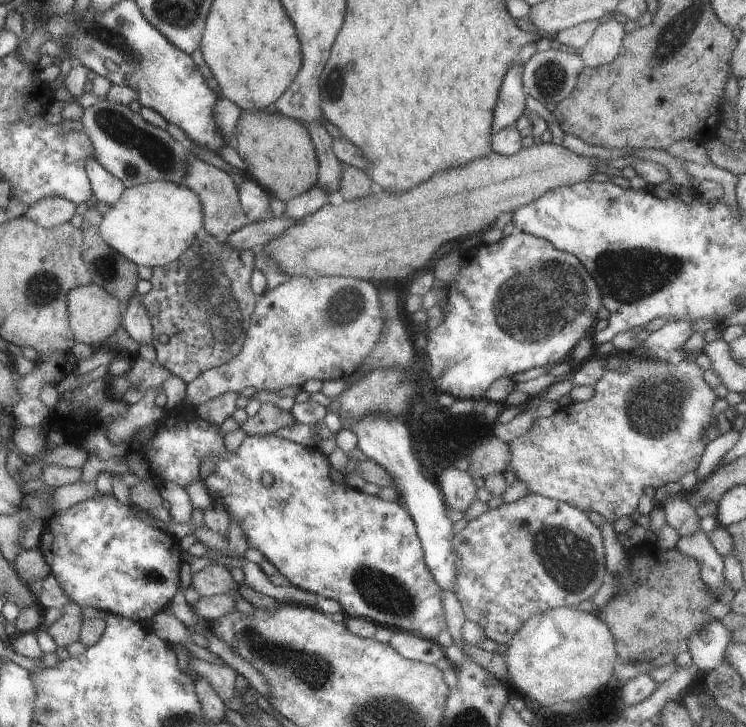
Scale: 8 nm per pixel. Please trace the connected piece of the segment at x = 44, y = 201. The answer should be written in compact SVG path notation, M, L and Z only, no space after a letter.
M45 197L30 204L24 214L29 220L42 227L49 228L69 222L76 206L63 197Z

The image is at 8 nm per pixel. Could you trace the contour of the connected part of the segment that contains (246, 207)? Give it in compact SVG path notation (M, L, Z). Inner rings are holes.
M244 179L237 190L240 207L250 223L271 218L270 197L258 184Z

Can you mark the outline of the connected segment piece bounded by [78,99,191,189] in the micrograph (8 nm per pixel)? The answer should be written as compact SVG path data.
M107 99L101 100L92 106L83 109L78 125L87 133L91 141L94 159L117 180L123 183L124 188L149 181L164 180L181 185L184 172L186 171L186 156L189 154L190 140L181 142L174 140L165 131L145 122L139 113L129 110L128 106L117 104Z

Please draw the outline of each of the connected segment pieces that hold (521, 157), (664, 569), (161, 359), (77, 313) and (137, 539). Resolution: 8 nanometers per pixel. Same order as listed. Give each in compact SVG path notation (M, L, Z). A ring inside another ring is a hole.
M535 141L531 146L521 148L512 155L496 155L487 151L482 157L437 172L431 180L425 180L403 192L394 193L380 188L376 193L345 200L339 206L327 202L315 212L293 223L262 248L265 254L291 277L337 275L369 281L378 286L384 280L403 280L411 276L429 262L429 258L441 244L463 238L467 234L484 232L500 214L516 211L553 188L593 178L598 178L593 157L577 156L562 145L558 146L551 142Z
M655 546L655 556L653 560L641 556L641 552L633 558L628 558L629 574L627 576L615 576L613 579L620 586L621 593L617 593L603 607L597 608L594 615L601 620L614 642L615 654L621 664L632 664L632 662L647 662L659 655L666 653L678 655L687 651L687 640L693 632L703 630L707 622L713 622L709 614L705 614L705 608L716 601L716 598L709 594L709 590L699 579L699 562L687 554L681 554L677 548L668 550L658 549Z
M207 235L203 239L195 236L172 263L152 268L152 276L148 279L151 288L140 296L152 326L150 343L155 350L156 362L185 384L204 370L225 364L241 350L249 315L256 303L257 296L249 289L248 280L254 270L253 250L258 248L235 250L226 245L224 238Z
M89 283L75 287L66 294L66 311L68 314L68 327L75 342L82 342L93 349L101 348L105 342L120 326L123 304L113 295L105 292L97 283Z
M111 493L95 494L61 514L53 514L43 524L37 549L69 602L137 622L151 619L169 603L179 586L178 570L184 553L178 538L145 524L136 512L137 508L123 506Z

